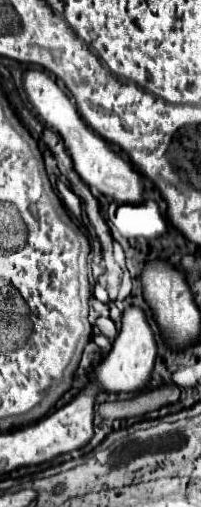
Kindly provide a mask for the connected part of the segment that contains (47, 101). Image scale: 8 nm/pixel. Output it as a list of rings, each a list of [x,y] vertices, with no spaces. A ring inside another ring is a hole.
[[[27,69],[23,73],[23,89],[27,93],[29,103],[35,107],[39,119],[49,129],[55,129],[61,135],[61,139],[65,141],[67,151],[71,153],[75,171],[79,173],[79,177],[83,177],[83,181],[89,187],[97,189],[103,195],[113,197],[119,203],[123,203],[123,201],[143,201],[143,181],[141,181],[139,171],[135,171],[125,159],[121,159],[115,151],[111,151],[107,141],[101,139],[97,133],[93,133],[83,123],[75,105],[69,101],[69,97],[59,89],[59,85],[45,71]]]

